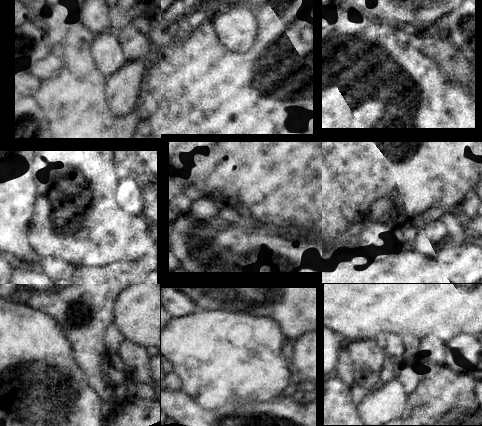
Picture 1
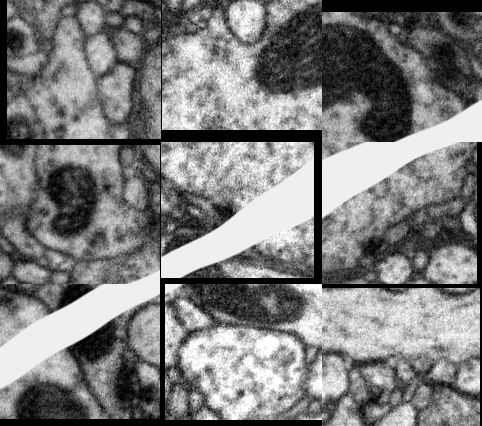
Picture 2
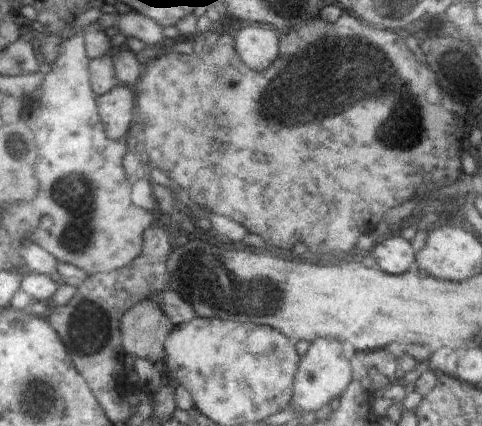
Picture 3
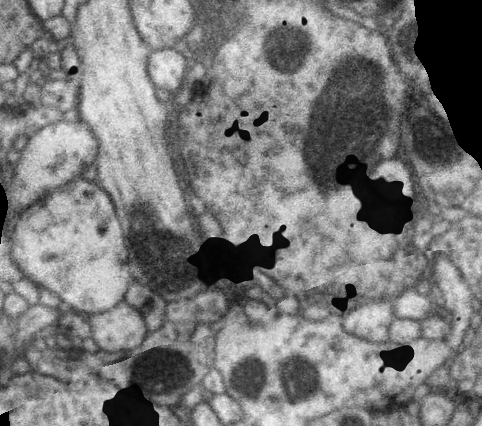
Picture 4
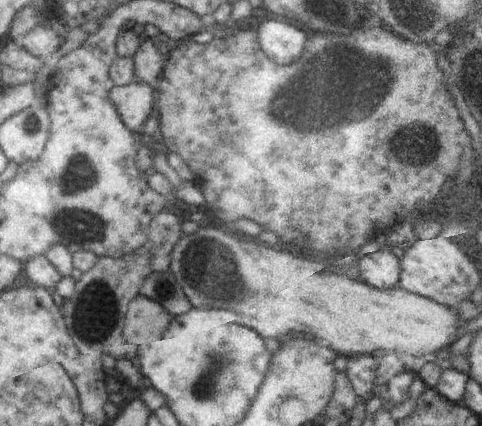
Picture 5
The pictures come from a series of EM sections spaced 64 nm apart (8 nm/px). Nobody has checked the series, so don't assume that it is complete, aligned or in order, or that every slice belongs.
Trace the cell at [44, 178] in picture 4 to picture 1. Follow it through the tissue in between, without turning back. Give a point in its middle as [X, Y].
[310, 361]

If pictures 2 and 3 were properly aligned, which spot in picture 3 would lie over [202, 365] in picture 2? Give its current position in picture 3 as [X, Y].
[192, 360]

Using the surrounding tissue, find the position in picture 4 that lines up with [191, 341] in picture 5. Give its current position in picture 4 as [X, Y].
[104, 260]

